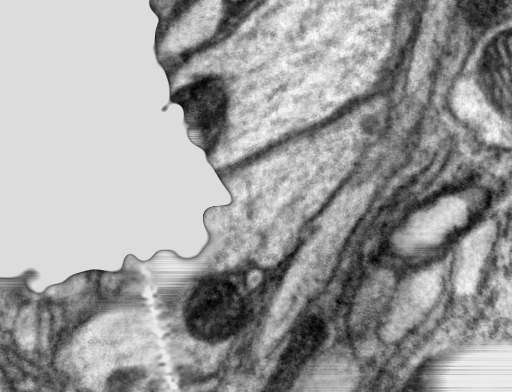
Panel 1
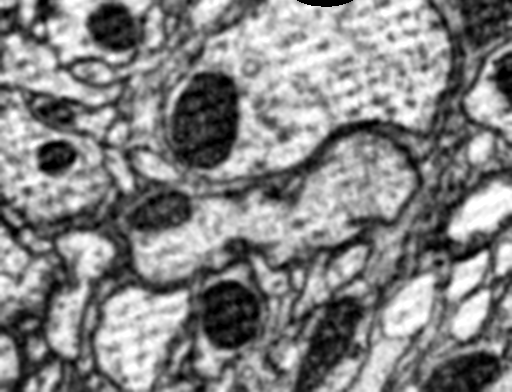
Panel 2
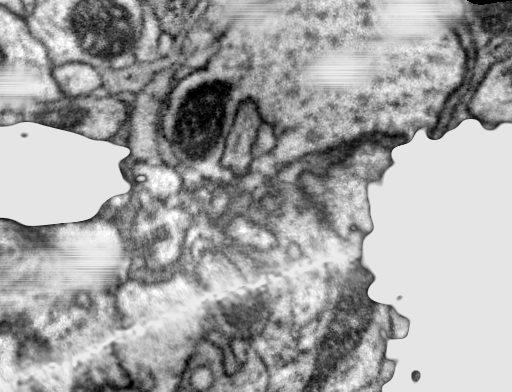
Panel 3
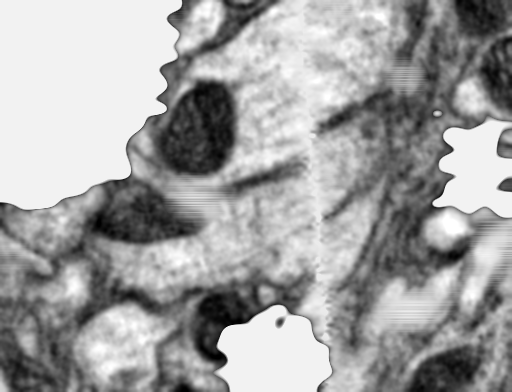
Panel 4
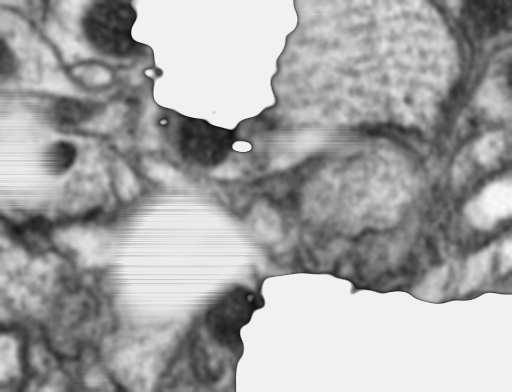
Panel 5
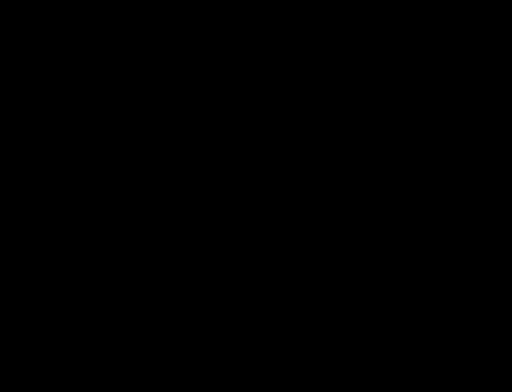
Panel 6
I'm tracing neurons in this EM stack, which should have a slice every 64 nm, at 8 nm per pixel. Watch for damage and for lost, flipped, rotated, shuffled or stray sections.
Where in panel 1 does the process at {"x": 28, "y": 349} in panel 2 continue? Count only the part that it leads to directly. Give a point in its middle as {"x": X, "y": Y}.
{"x": 25, "y": 333}

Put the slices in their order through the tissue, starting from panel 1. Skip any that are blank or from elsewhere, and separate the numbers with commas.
1, 4, 2, 5, 3

